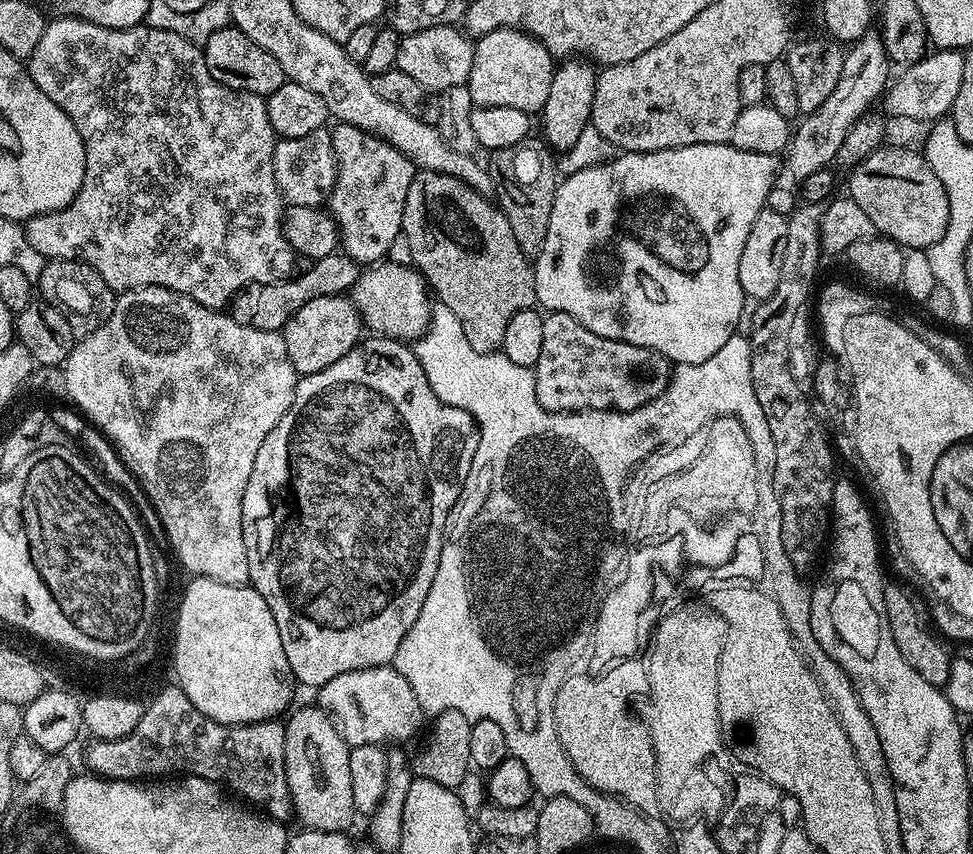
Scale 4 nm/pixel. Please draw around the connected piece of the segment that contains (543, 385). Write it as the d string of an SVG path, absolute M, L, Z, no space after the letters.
M548 312L542 322L542 354L535 366L536 397L547 412L633 412L658 398L667 389L673 365L662 355L642 346L602 338L570 314Z

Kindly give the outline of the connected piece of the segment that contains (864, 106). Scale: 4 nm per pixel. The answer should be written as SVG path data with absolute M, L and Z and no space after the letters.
M879 34L863 36L845 51L842 78L838 78L838 86L834 86L830 98L826 98L826 102L822 102L816 112L807 113L799 121L801 124L795 125L792 138L788 141L788 168L797 176L797 181L802 182L819 168L829 167L835 161L838 148L846 134L850 133L850 128L873 107L871 104L876 98L878 100L885 95L890 80L888 68L890 61Z

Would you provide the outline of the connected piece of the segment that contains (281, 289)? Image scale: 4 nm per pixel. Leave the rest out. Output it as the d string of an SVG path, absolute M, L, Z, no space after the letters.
M340 250L330 253L328 257L311 261L307 266L309 268L305 272L297 271L287 280L261 284L255 289L256 301L252 304L252 317L250 317L253 328L267 332L280 332L286 326L288 319L298 310L302 310L302 306L306 306L306 302L314 302L314 298L351 293L354 282L360 277L362 271L361 265L345 256Z

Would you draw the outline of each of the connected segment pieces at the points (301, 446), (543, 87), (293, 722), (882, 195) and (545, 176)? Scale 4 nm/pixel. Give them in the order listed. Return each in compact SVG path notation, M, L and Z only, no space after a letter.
M361 339L359 344L338 358L334 366L326 366L326 370L318 370L318 374L297 379L290 410L286 410L282 422L278 422L278 426L266 434L266 442L262 442L258 458L254 458L254 470L250 470L250 482L246 482L246 494L242 498L242 534L251 587L262 594L262 598L266 598L270 614L274 614L274 622L278 622L278 634L282 638L282 650L286 650L286 662L290 662L293 677L299 683L301 680L316 690L320 685L330 682L330 678L338 678L338 674L346 674L350 670L382 668L395 661L398 646L402 646L402 638L406 638L410 626L414 626L414 618L418 618L418 610L422 610L422 602L426 602L426 594L430 594L430 586L438 570L446 518L462 490L464 476L470 474L472 454L478 450L479 441L479 435L474 434L471 414L461 408L443 404L436 397L415 351L399 340Z
M517 28L494 30L479 37L474 44L474 62L470 66L467 86L477 108L482 106L511 106L529 114L539 113L550 95L554 58L533 36Z
M323 707L298 708L287 717L284 724L284 769L295 819L300 819L305 829L314 832L347 833L352 819L357 819L358 816L354 806L353 787L350 786L349 741L341 734L336 723Z
M881 146L847 173L847 195L866 210L866 218L870 218L879 235L895 240L905 249L926 250L946 234L950 222L946 190L928 159L917 149L888 147Z
M529 138L518 142L518 146L506 146L493 152L487 158L486 167L492 175L498 207L506 214L506 222L510 222L510 230L514 230L514 239L522 254L535 258L546 242L546 230L550 230L550 210L558 183L558 164L553 149L543 139Z

